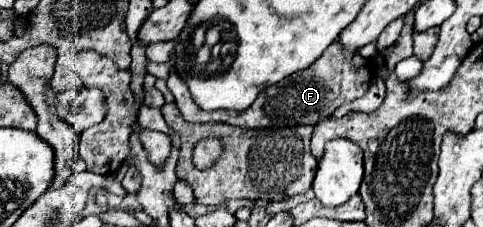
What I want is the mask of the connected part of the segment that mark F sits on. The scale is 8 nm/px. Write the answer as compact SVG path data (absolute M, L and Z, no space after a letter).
M333 43L311 67L289 75L287 79L279 81L277 85L267 87L267 91L263 91L247 111L223 111L223 109L221 111L201 111L193 103L189 89L185 89L185 83L179 79L179 75L175 71L171 71L171 75L167 79L167 87L175 95L175 105L179 107L181 115L191 123L229 123L229 125L243 127L243 129L267 129L267 127L319 123L327 115L333 115L333 111L339 105L363 97L369 89L371 71L373 71L373 65L367 59L363 59L359 53L341 51L341 45Z

